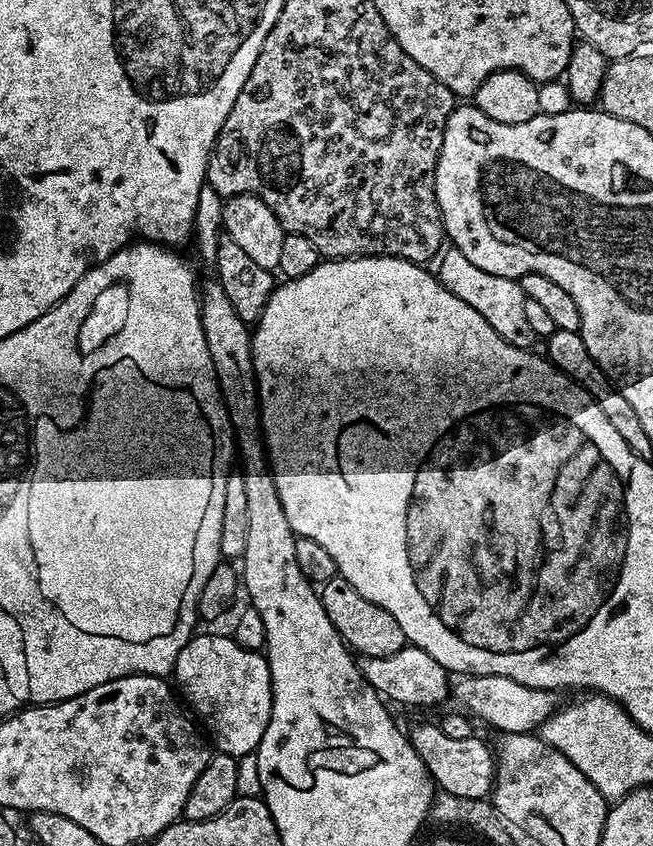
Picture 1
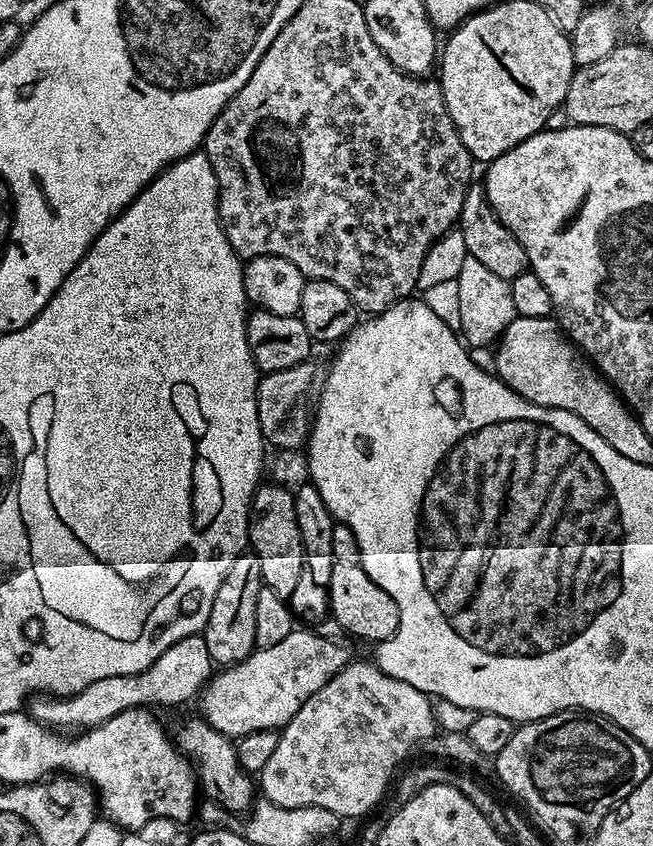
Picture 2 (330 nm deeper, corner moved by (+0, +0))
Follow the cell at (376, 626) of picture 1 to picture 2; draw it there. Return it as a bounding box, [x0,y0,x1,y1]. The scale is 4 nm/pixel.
[328,564,400,640]

